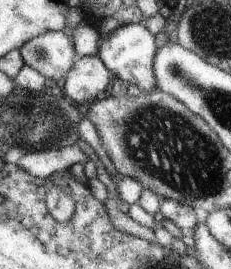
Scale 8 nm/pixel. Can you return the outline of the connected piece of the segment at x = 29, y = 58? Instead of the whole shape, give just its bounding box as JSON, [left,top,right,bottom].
[19,30,78,84]

